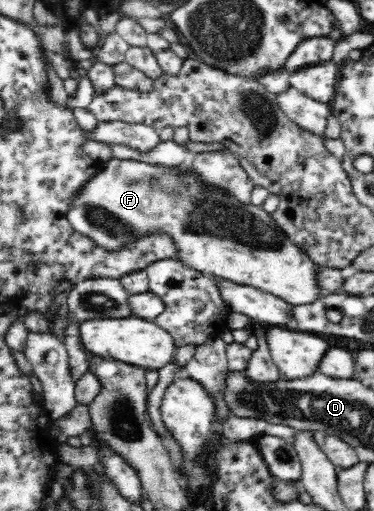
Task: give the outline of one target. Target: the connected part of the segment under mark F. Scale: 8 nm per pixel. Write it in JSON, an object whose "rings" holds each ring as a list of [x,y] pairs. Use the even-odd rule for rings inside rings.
{"rings":[[[105,160],[102,171],[90,176],[71,199],[66,217],[74,231],[93,239],[106,252],[163,231],[175,241],[178,260],[194,271],[256,287],[293,306],[322,296],[315,280],[318,266],[287,239],[271,214],[200,182],[187,165]]]}

